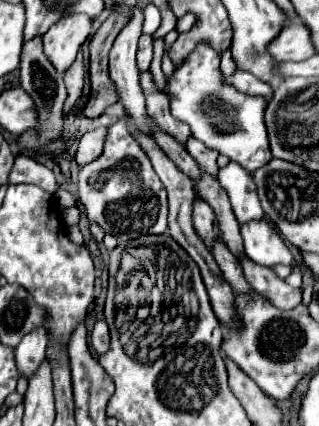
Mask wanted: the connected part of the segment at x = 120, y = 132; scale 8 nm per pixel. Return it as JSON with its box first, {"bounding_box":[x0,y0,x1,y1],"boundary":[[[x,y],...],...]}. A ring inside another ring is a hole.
{"bounding_box":[78,117,168,241],"boundary":[[[124,117],[108,127],[102,155],[80,169],[78,199],[90,221],[100,225],[104,233],[116,235],[122,241],[132,241],[150,233],[160,235],[168,229],[168,199],[164,185],[160,185],[160,177],[156,177],[140,143],[128,133]]]}

